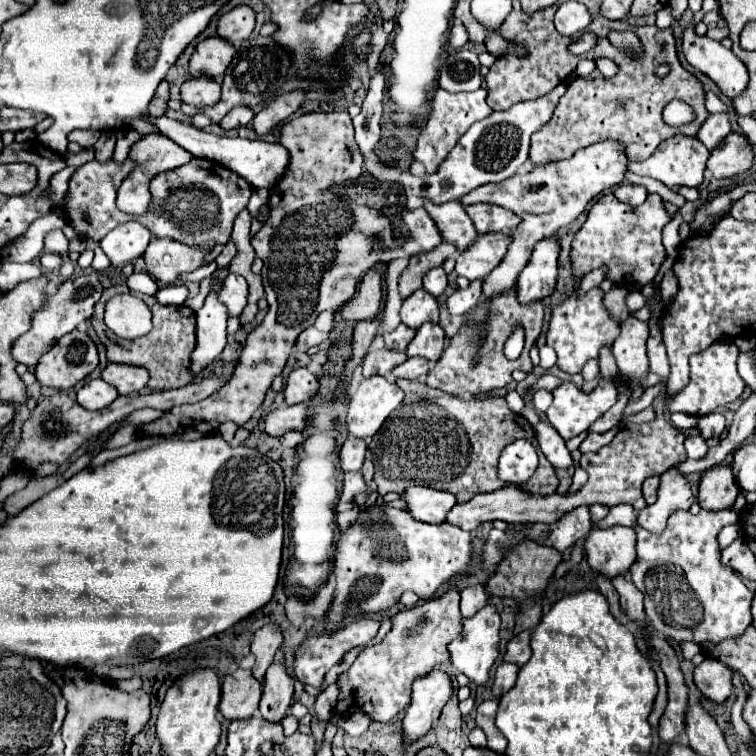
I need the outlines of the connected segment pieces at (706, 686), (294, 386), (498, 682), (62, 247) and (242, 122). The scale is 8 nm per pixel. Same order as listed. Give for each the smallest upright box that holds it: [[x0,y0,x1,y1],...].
[[695,658,733,702],[285,368,319,404],[491,664,519,696],[45,230,67,254],[221,106,253,130]]

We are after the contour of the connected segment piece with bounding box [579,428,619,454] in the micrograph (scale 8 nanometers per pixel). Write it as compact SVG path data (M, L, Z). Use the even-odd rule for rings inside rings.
M611 428L611 430L605 432L605 434L589 434L589 436L581 442L579 450L581 450L583 454L585 454L585 452L597 452L601 446L609 444L609 442L615 438L617 432L619 432L619 428Z

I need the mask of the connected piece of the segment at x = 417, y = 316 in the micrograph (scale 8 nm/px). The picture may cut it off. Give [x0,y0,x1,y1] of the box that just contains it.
[401,290,439,330]

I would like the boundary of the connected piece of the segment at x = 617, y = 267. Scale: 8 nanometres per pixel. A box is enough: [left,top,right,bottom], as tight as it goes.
[571,192,671,284]

